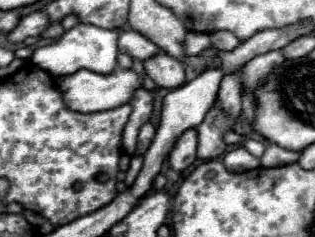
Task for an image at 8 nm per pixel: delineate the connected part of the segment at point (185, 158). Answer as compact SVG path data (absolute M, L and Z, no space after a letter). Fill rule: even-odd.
M194 128L186 130L174 144L174 150L170 152L170 166L176 172L186 170L196 160L196 148L198 148L198 132Z

